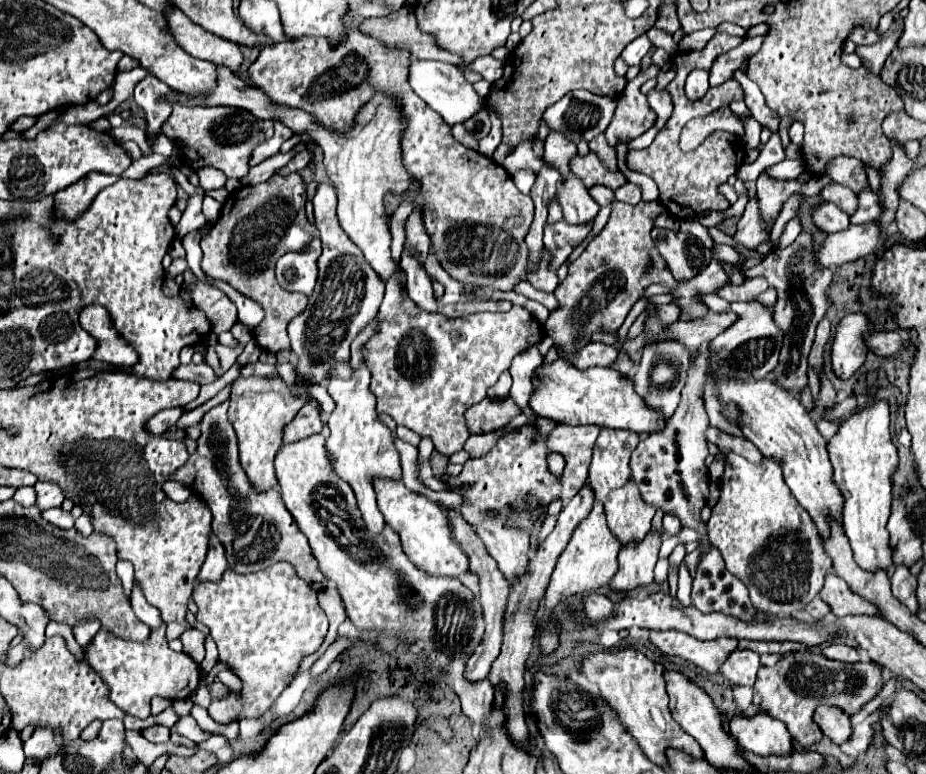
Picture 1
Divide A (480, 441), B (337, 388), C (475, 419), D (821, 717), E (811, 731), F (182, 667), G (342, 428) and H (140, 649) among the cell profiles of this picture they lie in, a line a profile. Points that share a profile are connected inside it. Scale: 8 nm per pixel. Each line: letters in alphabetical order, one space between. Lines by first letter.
A
B G
C
D
E
F H

